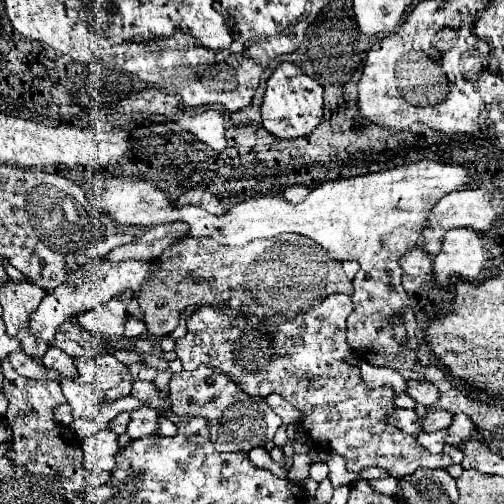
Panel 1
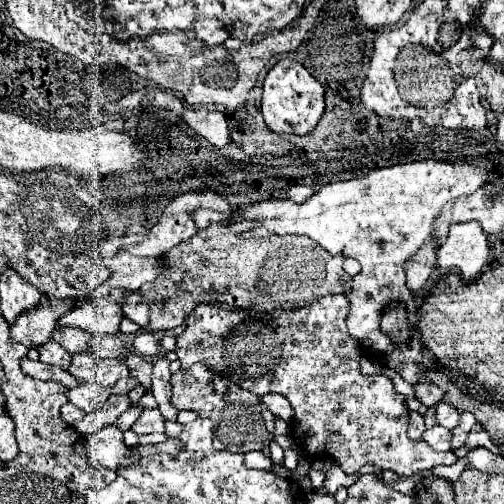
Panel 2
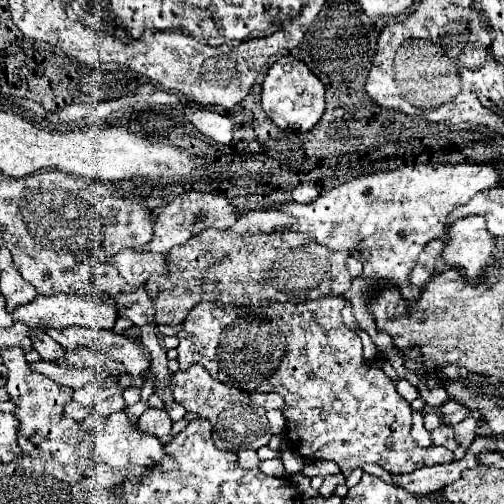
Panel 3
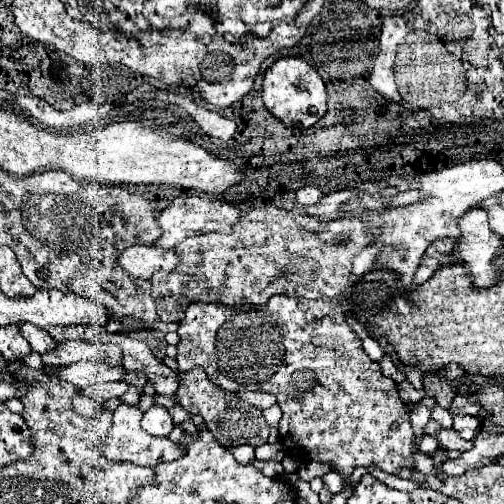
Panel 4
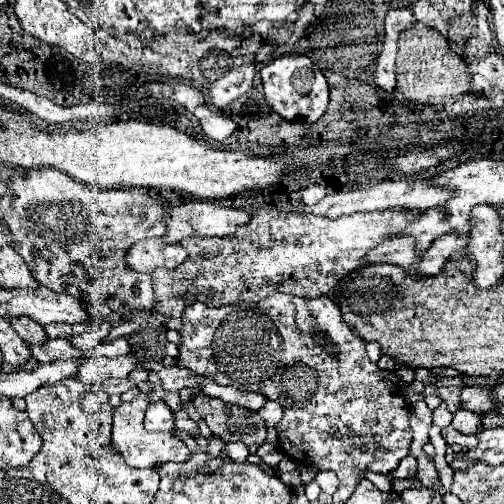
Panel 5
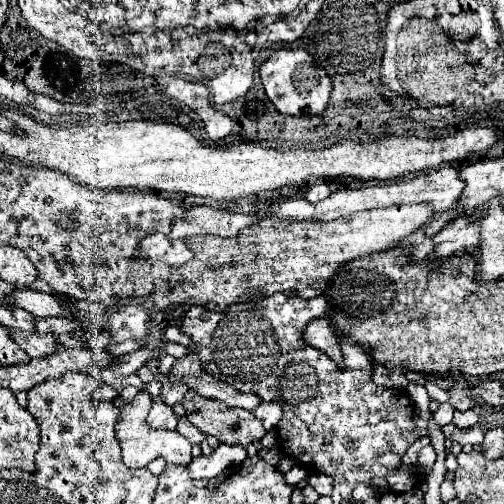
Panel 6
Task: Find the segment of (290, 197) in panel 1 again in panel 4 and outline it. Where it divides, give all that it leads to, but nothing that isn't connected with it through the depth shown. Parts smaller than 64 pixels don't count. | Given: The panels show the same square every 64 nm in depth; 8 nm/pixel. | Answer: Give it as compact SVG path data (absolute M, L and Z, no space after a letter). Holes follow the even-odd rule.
M304 186L304 188L300 188L300 190L296 192L296 200L298 200L298 204L302 204L302 206L310 206L310 204L318 204L322 194L324 194L324 192L322 192L318 186Z

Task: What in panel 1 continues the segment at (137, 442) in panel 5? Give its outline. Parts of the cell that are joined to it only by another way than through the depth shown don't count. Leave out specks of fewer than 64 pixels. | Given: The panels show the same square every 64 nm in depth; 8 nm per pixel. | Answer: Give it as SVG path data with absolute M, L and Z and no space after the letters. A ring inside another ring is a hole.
M110 428L84 438L80 446L84 452L84 466L90 472L100 472L100 470L110 472L116 466L116 452L120 452L120 446L118 446L118 436Z

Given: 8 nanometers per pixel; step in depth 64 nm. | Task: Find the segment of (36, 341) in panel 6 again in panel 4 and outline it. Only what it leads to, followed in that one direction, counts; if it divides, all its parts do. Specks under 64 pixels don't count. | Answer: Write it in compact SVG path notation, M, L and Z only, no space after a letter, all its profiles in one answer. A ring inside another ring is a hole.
M64 340L64 344L56 344L52 352L42 354L42 362L46 366L66 366L78 360L102 360L98 346L82 340Z

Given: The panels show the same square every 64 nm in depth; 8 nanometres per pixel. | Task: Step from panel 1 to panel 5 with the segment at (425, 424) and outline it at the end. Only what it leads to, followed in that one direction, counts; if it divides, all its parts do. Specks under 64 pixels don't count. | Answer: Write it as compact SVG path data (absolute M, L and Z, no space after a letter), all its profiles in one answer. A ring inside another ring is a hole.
M472 386L462 390L462 408L474 412L496 410L498 402L494 400L494 388L488 386Z

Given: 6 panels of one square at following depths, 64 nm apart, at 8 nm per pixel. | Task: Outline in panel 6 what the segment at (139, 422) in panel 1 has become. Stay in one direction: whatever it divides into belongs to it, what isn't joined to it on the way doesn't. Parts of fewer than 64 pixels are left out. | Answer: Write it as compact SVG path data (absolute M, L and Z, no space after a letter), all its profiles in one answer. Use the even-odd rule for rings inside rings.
M160 396L154 400L146 422L150 428L164 428L164 430L176 430L176 426L178 426L178 418L176 418L174 410Z

